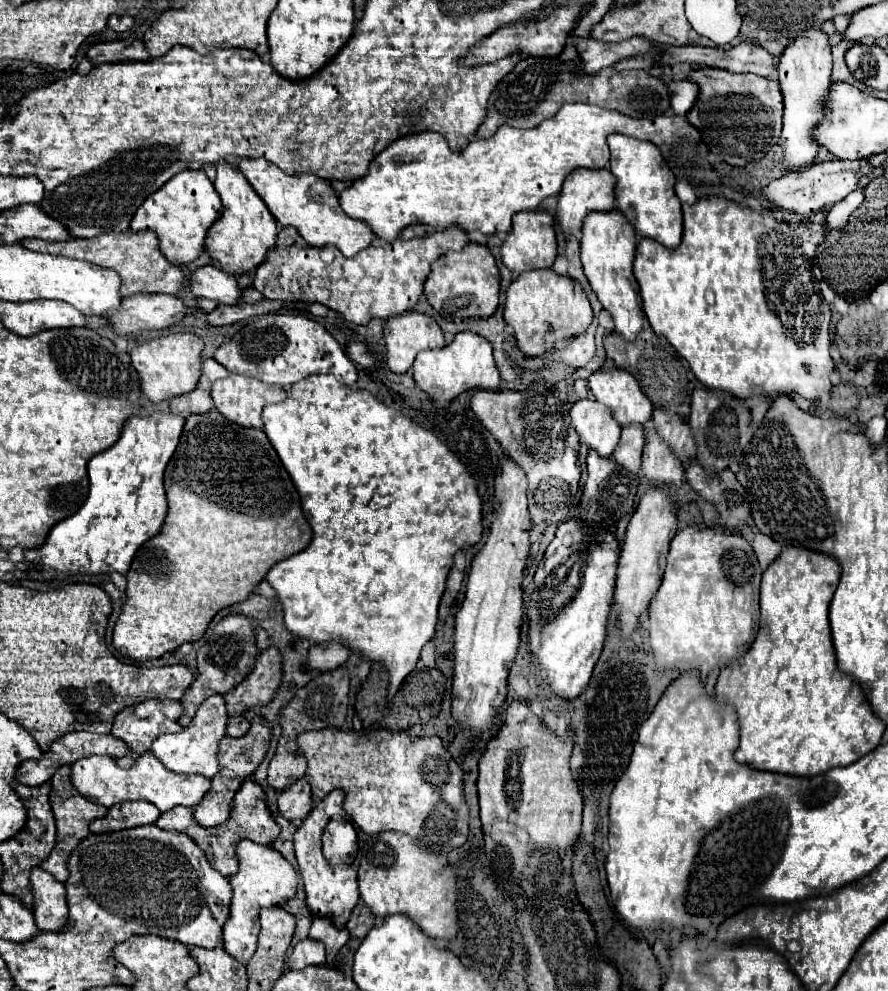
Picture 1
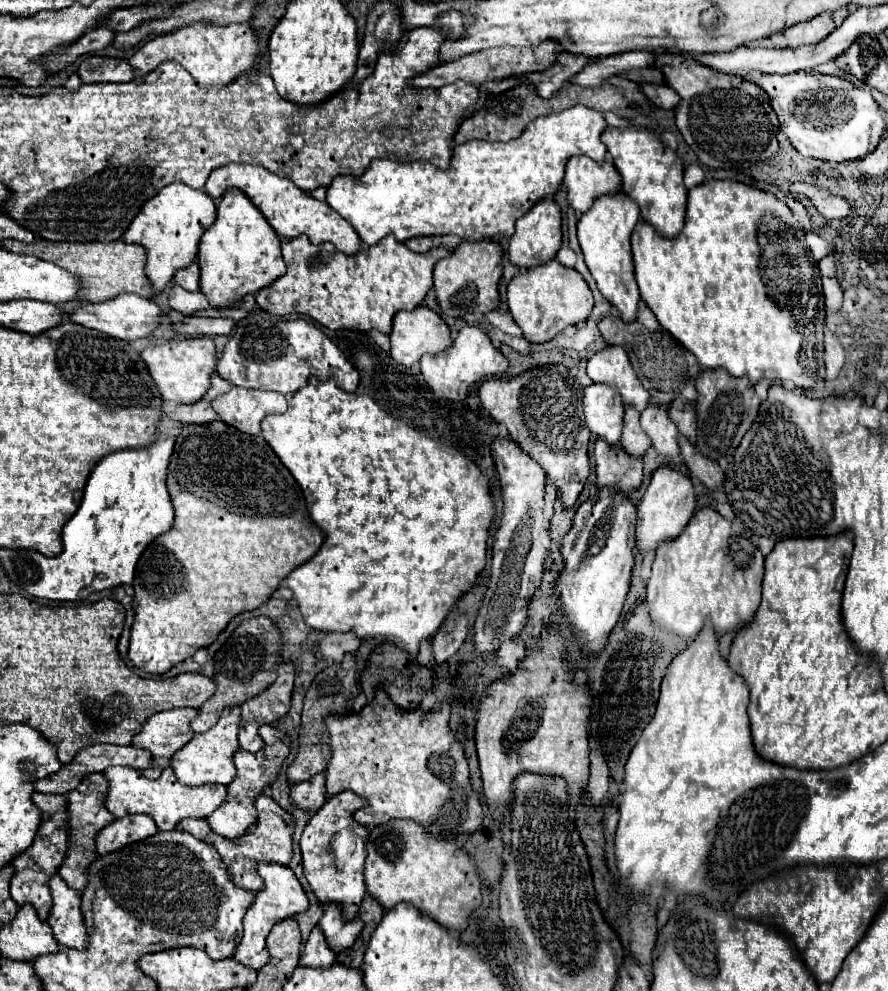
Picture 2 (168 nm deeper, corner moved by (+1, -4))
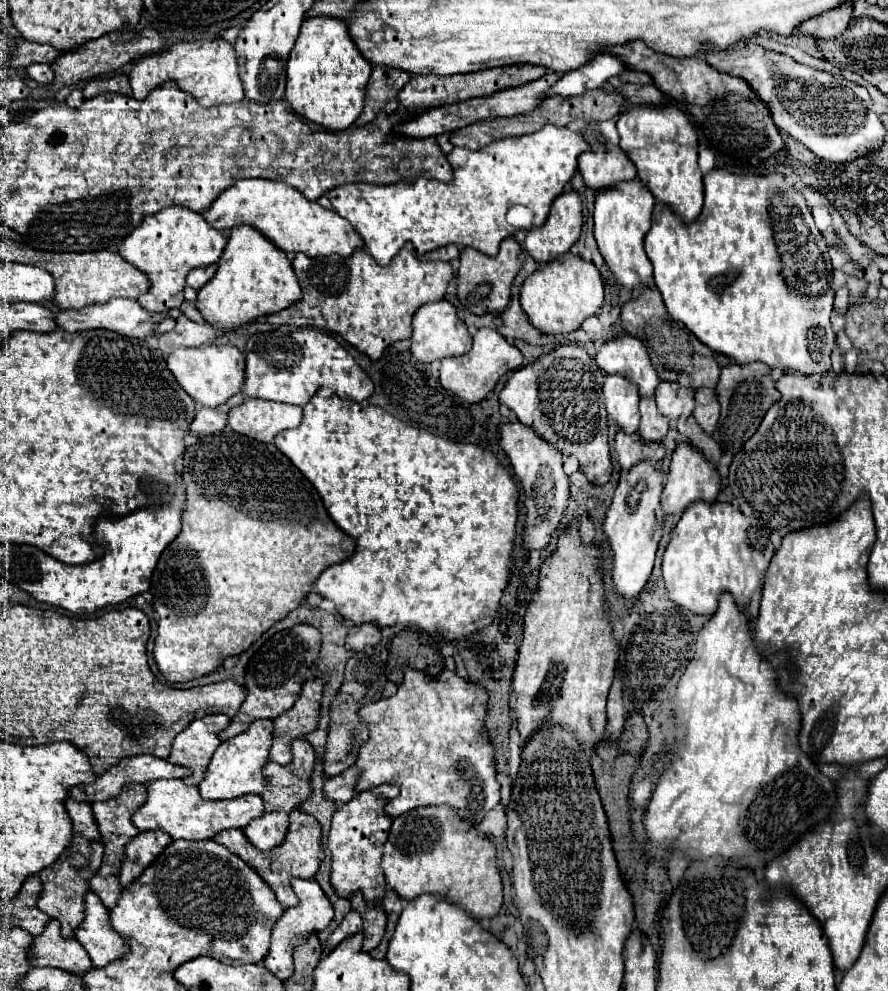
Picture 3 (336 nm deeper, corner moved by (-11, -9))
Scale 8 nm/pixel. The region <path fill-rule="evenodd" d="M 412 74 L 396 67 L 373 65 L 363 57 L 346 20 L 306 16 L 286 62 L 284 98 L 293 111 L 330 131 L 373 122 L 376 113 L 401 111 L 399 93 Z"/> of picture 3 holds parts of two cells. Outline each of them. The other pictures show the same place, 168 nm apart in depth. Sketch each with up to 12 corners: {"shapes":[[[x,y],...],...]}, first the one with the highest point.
{"shapes":[[[306,16],[284,98],[330,131],[363,110],[372,62],[346,20]],[[373,65],[363,110],[354,124],[376,113],[401,111],[399,93],[412,74]]]}

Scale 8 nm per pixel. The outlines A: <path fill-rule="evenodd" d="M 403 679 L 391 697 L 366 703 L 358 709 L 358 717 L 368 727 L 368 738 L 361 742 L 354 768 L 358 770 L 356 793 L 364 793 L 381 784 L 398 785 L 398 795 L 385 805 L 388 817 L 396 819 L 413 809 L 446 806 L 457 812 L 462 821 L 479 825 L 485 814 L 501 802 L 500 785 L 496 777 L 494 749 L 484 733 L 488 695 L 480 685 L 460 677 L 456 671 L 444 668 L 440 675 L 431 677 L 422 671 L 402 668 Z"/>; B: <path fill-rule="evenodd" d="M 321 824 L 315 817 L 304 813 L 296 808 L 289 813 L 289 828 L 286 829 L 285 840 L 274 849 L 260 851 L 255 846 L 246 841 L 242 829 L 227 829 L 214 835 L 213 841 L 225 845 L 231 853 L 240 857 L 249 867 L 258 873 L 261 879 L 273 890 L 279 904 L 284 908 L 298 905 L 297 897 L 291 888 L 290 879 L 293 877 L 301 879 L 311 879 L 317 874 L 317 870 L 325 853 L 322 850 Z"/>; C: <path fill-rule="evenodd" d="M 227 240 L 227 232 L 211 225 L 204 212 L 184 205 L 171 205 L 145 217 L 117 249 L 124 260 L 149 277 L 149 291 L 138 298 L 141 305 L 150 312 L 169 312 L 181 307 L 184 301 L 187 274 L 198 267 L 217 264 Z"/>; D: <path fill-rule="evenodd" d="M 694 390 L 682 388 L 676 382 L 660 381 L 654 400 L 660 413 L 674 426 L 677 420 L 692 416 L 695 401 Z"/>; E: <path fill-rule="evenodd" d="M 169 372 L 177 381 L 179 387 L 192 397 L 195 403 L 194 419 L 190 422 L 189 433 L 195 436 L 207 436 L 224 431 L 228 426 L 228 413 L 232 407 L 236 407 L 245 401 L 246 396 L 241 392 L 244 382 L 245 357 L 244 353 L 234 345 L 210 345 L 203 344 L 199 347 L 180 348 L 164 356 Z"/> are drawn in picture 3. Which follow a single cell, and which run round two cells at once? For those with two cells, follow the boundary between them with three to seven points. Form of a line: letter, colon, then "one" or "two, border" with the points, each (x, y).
A: one
B: one
C: one
D: one
E: two, border (239, 393), (231, 395), (224, 402), (216, 406), (195, 405)

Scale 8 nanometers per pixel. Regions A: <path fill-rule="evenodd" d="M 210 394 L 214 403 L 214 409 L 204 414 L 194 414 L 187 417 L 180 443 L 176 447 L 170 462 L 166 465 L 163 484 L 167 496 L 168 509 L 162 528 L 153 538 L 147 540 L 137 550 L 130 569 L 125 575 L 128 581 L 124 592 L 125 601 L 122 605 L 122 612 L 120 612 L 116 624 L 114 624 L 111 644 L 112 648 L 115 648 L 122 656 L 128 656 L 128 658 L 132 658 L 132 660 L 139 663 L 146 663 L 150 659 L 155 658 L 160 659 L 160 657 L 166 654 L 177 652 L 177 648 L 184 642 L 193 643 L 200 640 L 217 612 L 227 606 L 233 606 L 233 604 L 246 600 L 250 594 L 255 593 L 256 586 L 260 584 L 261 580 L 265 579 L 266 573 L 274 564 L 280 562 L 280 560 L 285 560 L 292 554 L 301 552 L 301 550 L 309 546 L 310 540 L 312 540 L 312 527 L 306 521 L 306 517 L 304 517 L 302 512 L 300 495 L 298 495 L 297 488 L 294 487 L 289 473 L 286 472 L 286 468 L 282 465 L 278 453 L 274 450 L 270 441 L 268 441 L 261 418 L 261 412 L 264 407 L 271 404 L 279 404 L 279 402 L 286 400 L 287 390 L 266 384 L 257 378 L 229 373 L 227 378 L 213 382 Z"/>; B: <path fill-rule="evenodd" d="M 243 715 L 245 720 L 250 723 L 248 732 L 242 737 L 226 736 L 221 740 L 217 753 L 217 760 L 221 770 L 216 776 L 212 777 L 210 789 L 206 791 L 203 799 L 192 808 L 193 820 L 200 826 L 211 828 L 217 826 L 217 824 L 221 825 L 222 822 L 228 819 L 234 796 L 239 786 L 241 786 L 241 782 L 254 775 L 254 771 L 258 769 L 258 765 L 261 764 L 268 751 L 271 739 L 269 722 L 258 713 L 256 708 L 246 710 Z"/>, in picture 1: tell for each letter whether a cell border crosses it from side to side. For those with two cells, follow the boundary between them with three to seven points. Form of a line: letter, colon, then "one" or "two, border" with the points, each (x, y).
A: two, border (214, 407), (221, 415), (235, 423), (246, 427), (262, 429)
B: one

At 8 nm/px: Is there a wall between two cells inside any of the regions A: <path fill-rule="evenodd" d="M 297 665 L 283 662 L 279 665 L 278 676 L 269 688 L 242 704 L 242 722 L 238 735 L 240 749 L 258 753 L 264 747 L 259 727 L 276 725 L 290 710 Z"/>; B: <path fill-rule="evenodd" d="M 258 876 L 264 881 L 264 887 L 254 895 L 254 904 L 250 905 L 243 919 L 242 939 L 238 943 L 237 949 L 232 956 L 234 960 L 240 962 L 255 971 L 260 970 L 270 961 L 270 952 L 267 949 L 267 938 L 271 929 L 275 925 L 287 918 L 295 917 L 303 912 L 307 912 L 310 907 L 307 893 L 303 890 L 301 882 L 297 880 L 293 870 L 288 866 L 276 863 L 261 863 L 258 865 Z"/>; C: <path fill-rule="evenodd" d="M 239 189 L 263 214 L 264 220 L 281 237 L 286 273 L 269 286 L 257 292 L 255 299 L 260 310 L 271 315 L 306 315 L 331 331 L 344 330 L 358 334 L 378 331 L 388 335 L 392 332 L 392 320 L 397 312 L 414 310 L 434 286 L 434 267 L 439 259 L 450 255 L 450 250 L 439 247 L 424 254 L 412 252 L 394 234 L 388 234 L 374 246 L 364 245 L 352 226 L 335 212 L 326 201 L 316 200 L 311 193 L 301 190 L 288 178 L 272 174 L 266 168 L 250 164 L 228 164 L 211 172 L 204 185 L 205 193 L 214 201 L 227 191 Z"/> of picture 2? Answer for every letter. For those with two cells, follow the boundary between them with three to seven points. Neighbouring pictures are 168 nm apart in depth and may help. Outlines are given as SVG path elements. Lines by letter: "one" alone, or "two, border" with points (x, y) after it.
A: one
B: one
C: two, border (281, 238), (304, 234), (312, 243), (331, 242), (349, 255), (363, 244)

